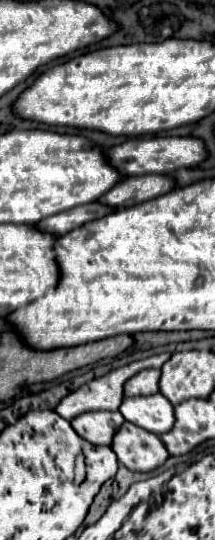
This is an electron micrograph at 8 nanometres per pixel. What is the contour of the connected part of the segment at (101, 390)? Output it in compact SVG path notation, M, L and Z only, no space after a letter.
M157 354L133 364L127 364L123 368L117 368L101 378L95 378L87 384L83 384L81 388L73 390L71 394L67 394L59 406L55 408L55 412L59 416L63 416L65 420L73 420L75 416L83 414L83 412L93 412L93 410L117 410L121 406L123 400L123 384L135 376L137 372L141 372L143 368L161 368L171 354Z

